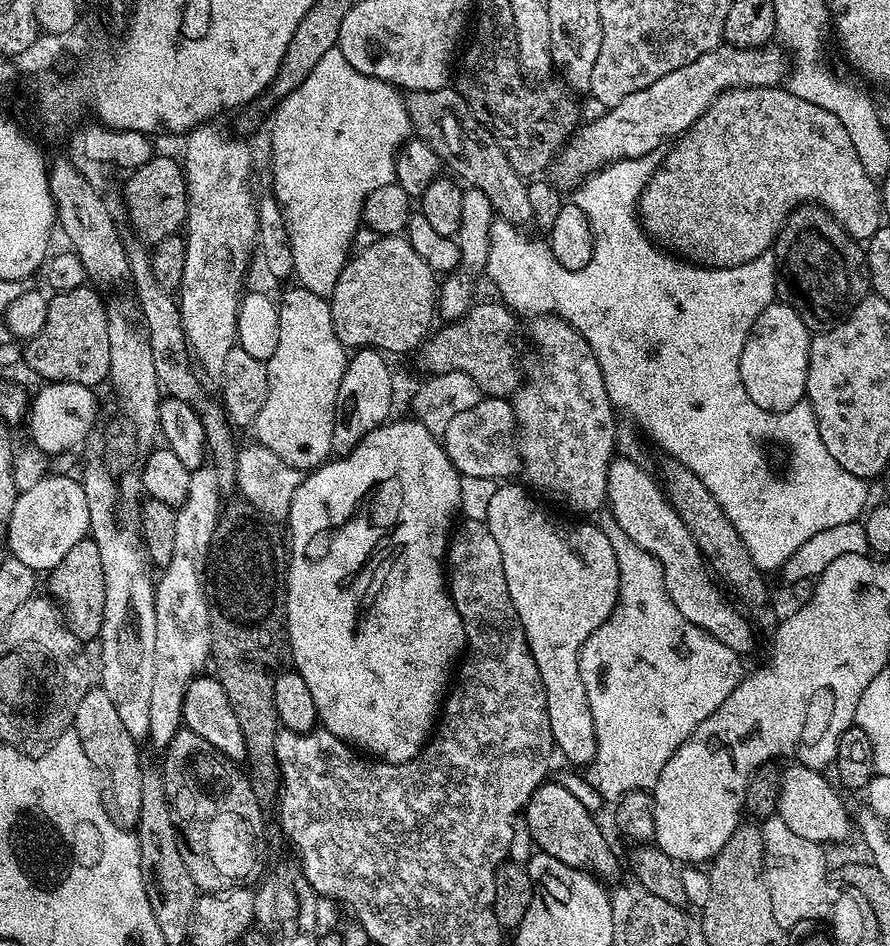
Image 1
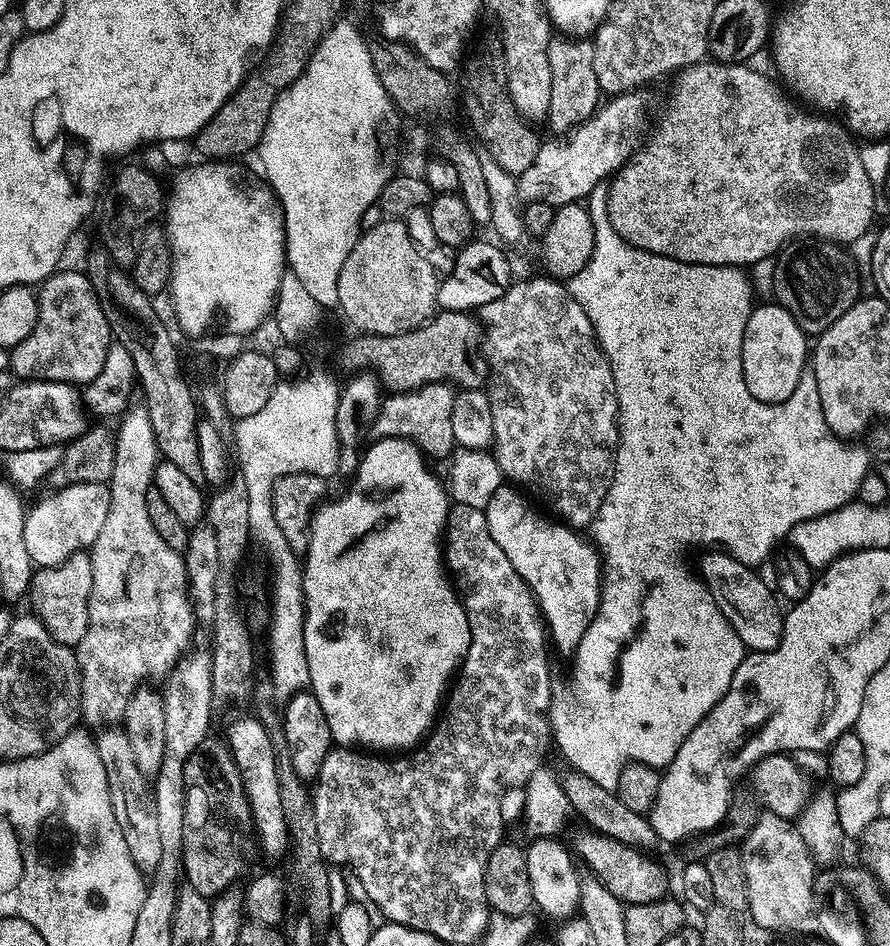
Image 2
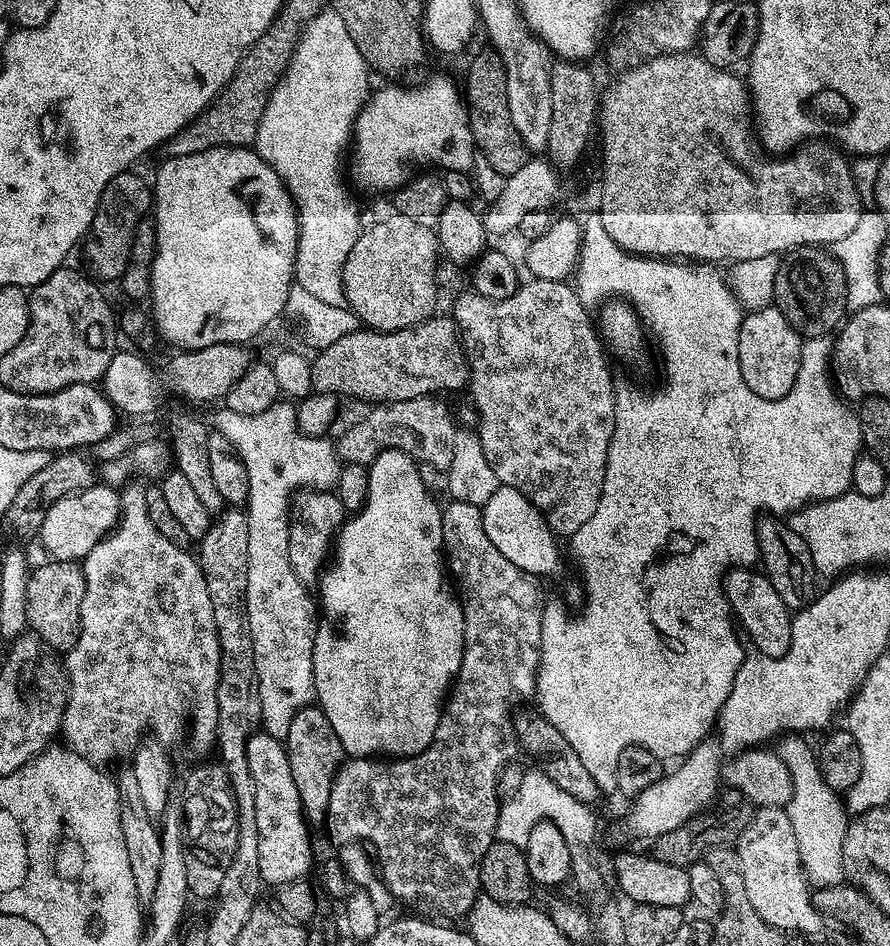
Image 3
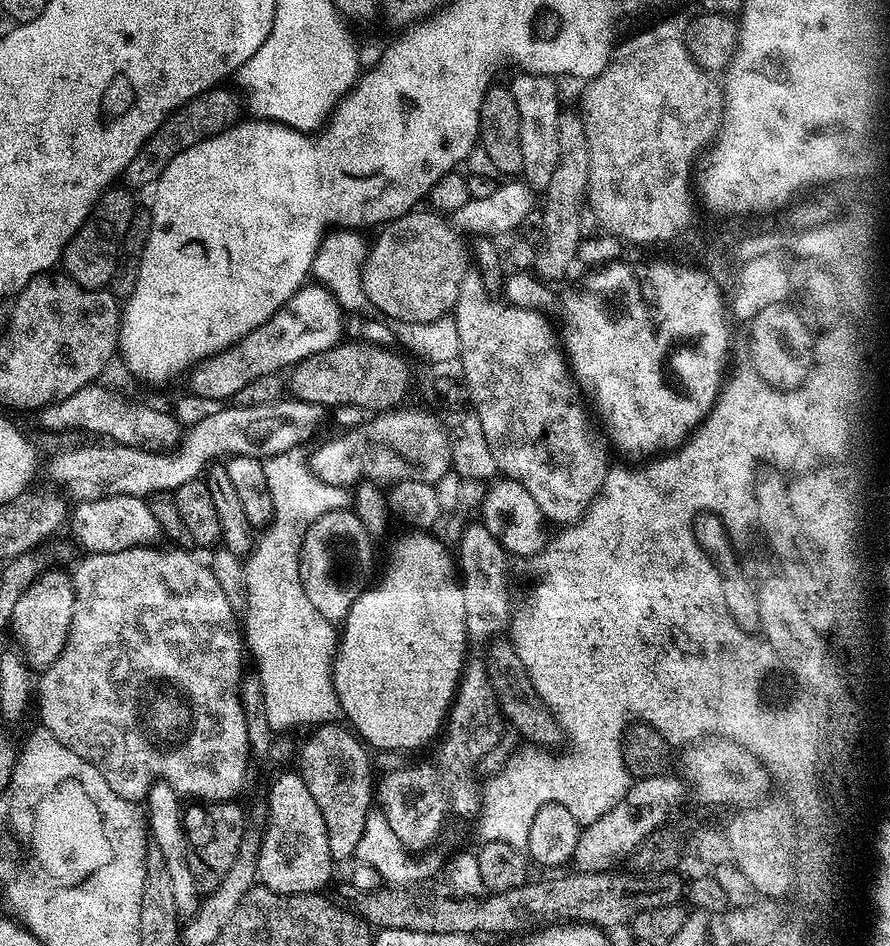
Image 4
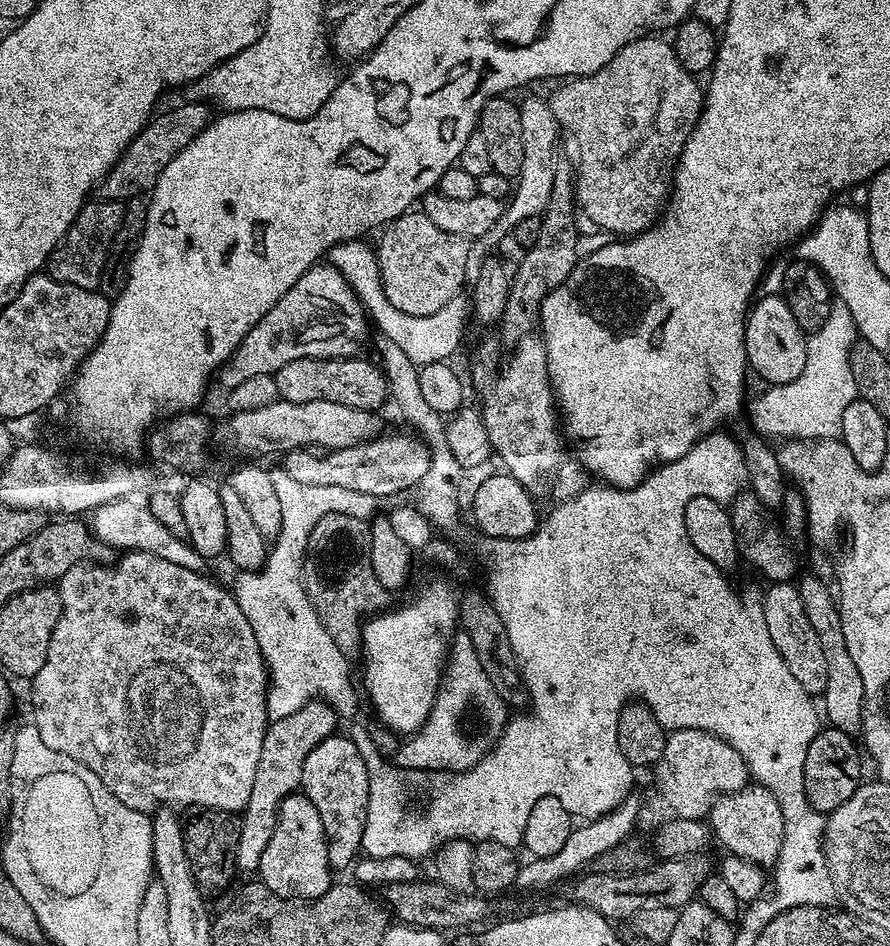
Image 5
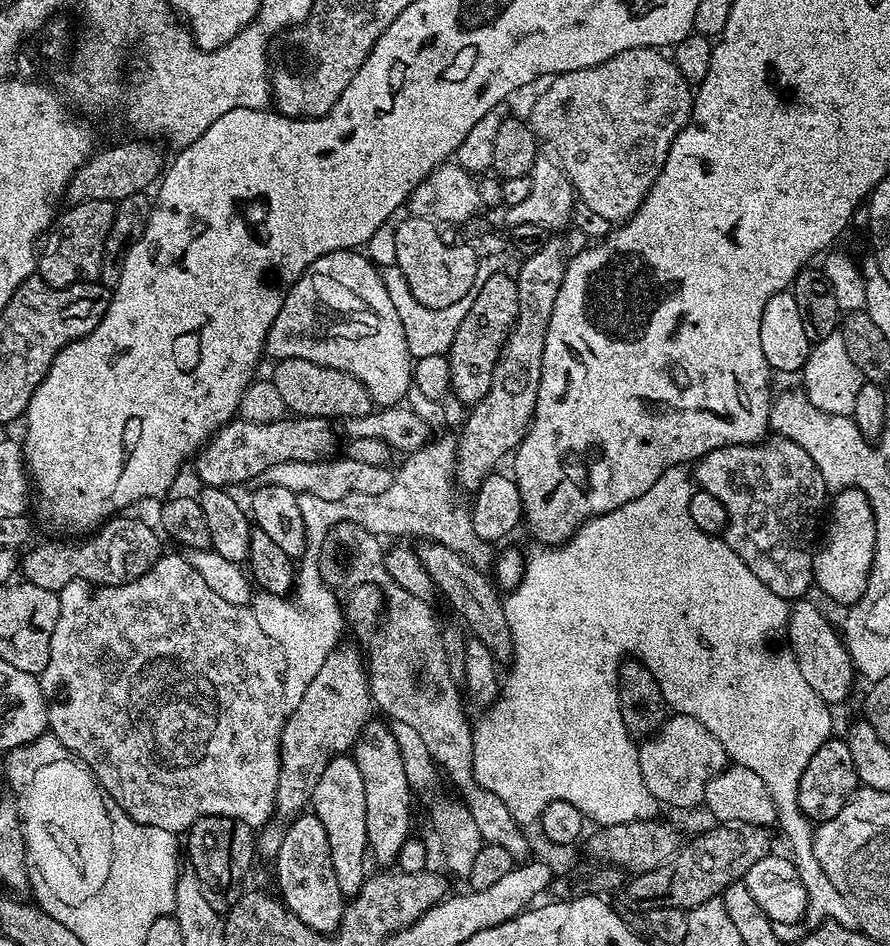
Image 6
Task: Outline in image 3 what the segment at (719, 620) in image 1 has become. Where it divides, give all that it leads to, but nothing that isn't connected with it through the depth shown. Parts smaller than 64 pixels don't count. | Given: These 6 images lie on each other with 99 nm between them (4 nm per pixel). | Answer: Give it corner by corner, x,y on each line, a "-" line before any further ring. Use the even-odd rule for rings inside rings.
734,567
723,577
722,591
726,597
731,615
738,621
739,627
748,631
752,644
761,656
784,656
790,650
792,637
792,616
789,605
785,604
780,593
768,580
763,571
751,567

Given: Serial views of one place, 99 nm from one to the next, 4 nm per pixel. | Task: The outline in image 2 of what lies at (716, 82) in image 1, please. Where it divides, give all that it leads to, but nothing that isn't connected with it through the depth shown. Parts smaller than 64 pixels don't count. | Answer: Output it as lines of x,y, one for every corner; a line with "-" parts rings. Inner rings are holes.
642,90
621,92
611,97
609,104
601,103
588,120
566,133
553,135
553,140
545,139
538,150
538,158
530,162
530,170
517,179
521,201
541,200
553,206
587,201
589,194
615,176
643,143
650,112
645,94

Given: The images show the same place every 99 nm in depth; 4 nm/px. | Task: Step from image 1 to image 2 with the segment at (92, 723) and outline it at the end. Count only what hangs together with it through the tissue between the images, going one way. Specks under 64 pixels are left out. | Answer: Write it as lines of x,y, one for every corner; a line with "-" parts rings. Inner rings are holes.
104,726
99,733
95,733
96,749
98,758
102,758
102,767
106,770
106,782
110,786
110,806
114,810
114,818
118,822
118,830
122,830
122,839
126,842
126,850
130,850
130,858
140,868
140,871
148,874
165,863
162,856
161,837
158,835
157,815
155,813
155,798
153,796
153,785
149,777
138,770
138,762
134,762
134,750
130,747
130,738
126,738
123,727

